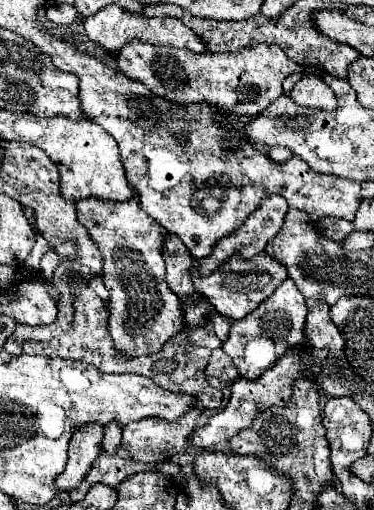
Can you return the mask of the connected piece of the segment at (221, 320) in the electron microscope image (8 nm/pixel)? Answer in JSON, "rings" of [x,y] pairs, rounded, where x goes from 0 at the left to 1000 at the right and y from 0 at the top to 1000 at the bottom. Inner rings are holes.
{"rings":[[[572,614],[572,618],[561,622],[561,633],[572,637],[572,649],[578,649],[578,657],[583,657],[594,669],[604,669],[604,661],[610,661],[610,649],[615,649],[615,637],[620,637],[615,622],[604,622],[604,618],[588,618],[588,614]]]}

